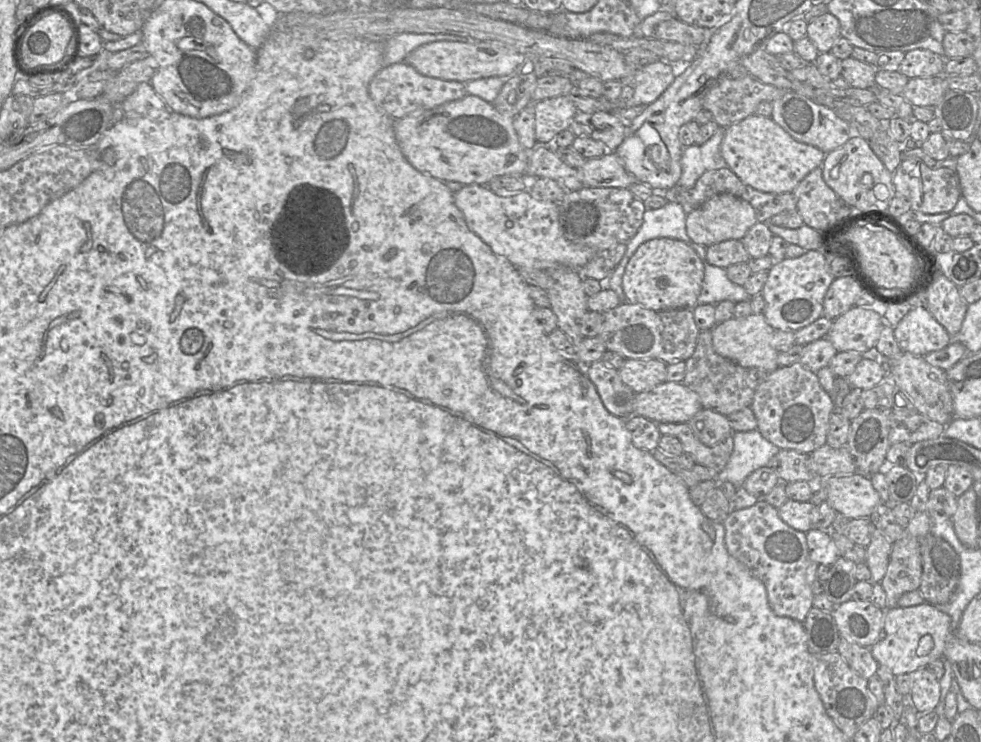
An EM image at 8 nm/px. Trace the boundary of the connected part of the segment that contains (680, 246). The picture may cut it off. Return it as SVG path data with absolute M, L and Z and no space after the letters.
M654 238L642 243L626 265L622 288L628 303L654 311L690 308L697 305L704 279L704 263L685 242Z

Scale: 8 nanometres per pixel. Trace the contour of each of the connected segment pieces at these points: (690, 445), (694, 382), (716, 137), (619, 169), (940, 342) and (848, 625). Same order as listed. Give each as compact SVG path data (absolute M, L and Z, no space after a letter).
M658 423L662 435L674 436L681 442L685 453L691 455L697 464L703 465L717 476L726 467L733 449L733 434L715 446L706 446L694 435L687 423Z
M711 330L699 332L696 349L686 361L686 375L682 383L700 398L703 408L726 417L751 404L757 388L766 380L767 373L757 368L745 368L717 354L712 344Z
M718 127L714 135L703 145L693 144L683 148L682 174L677 184L684 188L692 188L704 172L728 167L720 151L725 129Z
M607 151L600 157L586 159L585 163L576 169L586 187L628 188L636 182L617 154L611 151Z
M923 307L912 308L894 328L894 337L903 352L924 357L945 348L951 335Z
M850 599L837 605L833 617L840 636L862 647L871 648L882 636L885 610L870 600Z

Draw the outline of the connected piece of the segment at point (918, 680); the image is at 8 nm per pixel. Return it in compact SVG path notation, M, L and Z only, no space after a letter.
M926 667L913 672L911 697L919 713L930 712L938 704L940 700L940 683Z

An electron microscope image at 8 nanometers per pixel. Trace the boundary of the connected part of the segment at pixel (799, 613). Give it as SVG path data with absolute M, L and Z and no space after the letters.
M766 501L732 510L723 522L728 553L764 584L768 602L780 617L804 623L813 606L812 585L817 579L818 565L809 554L806 534L782 521L778 509Z

